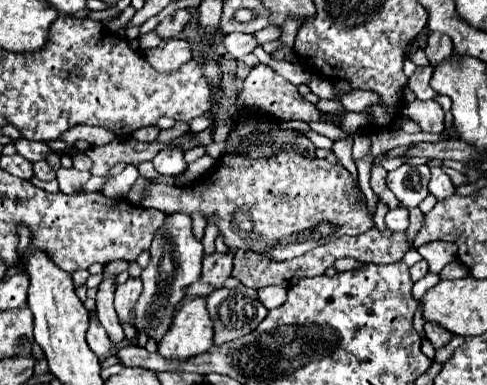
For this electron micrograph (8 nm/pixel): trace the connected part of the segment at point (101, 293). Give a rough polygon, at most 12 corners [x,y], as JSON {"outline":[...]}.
{"outline":[[116,277],[98,285],[96,313],[118,347],[124,341],[114,311]]}

